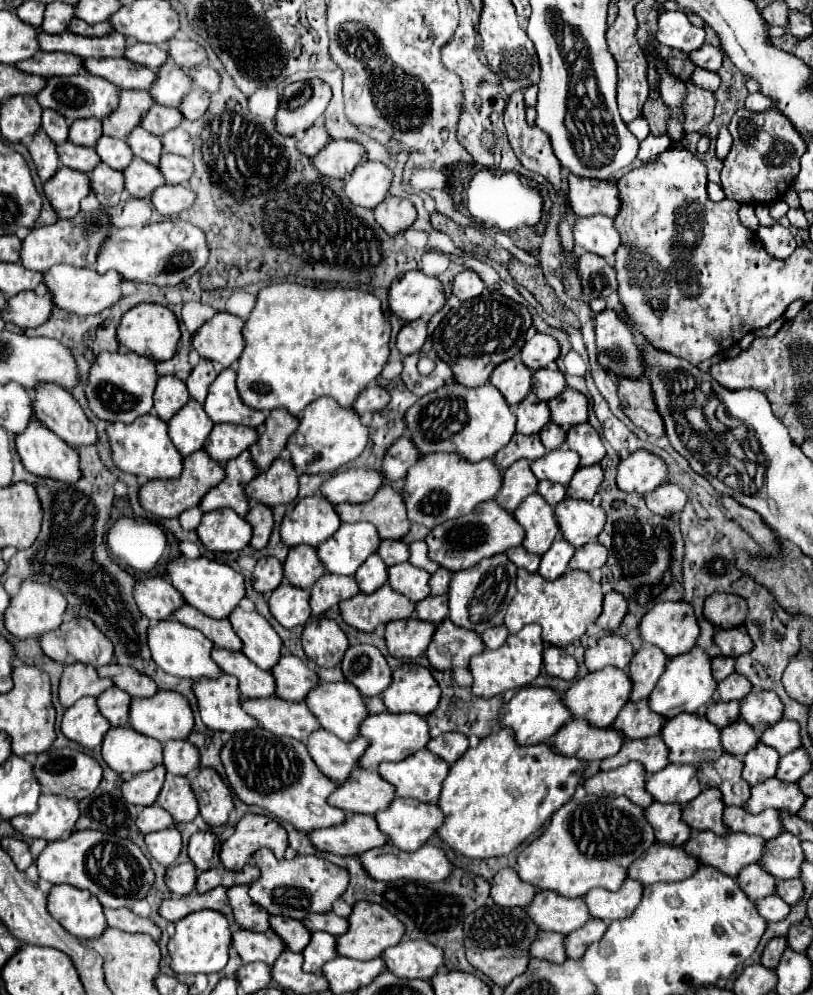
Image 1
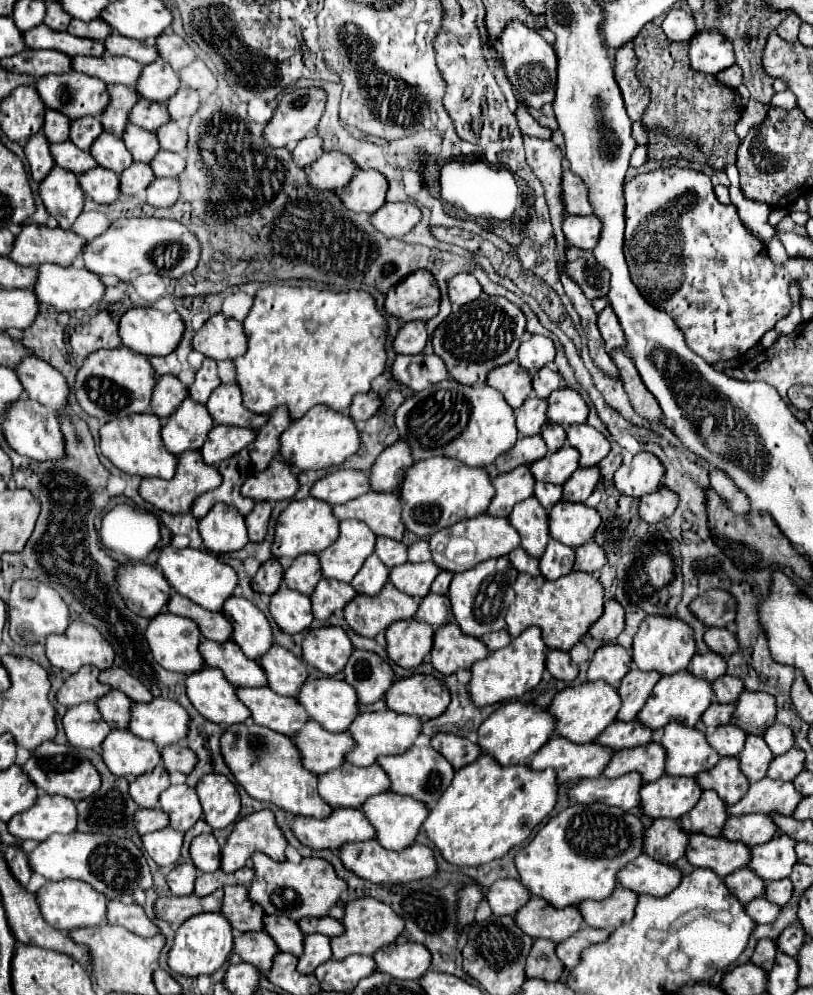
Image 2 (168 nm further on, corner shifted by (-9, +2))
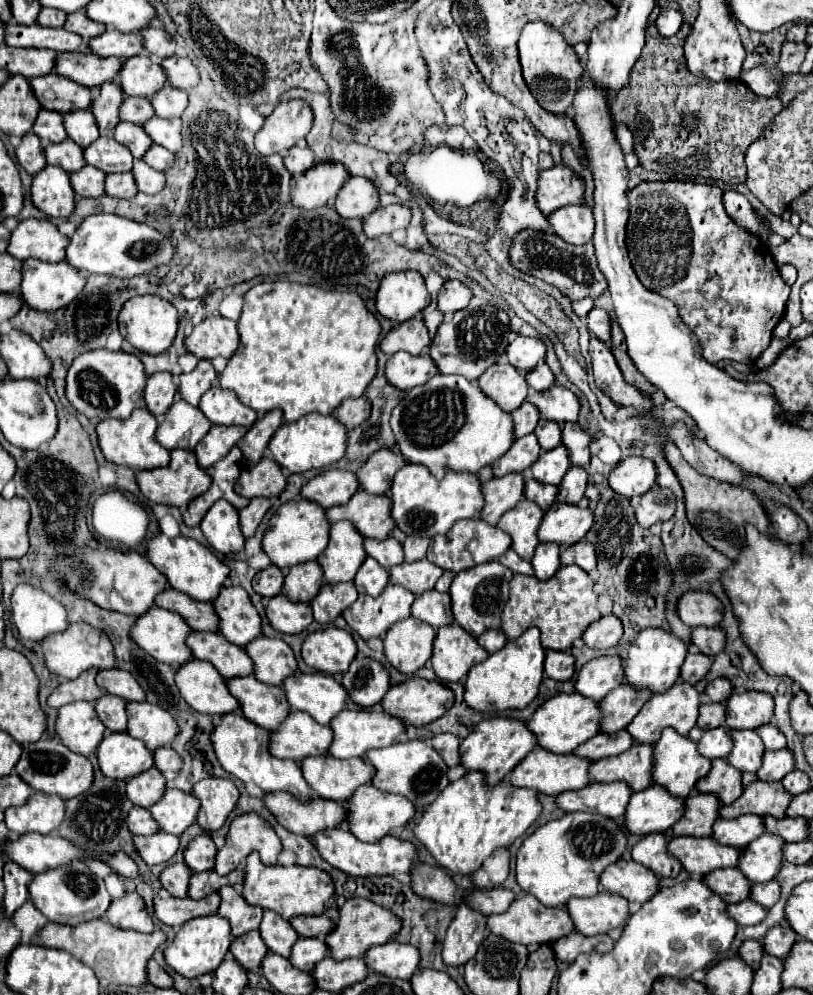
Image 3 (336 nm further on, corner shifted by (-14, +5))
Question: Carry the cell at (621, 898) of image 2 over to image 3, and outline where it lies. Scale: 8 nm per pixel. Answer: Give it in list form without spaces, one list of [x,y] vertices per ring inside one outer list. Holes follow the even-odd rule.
[[[600,890],[600,894],[592,898],[570,898],[566,906],[576,930],[586,936],[604,934],[610,928],[624,926],[630,916],[628,902],[608,890]]]

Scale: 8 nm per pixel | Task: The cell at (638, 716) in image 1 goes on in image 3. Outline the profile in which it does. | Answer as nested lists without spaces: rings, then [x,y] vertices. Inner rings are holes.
[[[618,730],[618,732],[612,732],[612,734],[598,732],[598,734],[592,736],[590,740],[586,740],[582,746],[578,746],[578,748],[574,750],[574,754],[584,756],[584,758],[590,758],[590,760],[596,762],[596,760],[606,758],[606,756],[622,754],[622,752],[626,752],[632,744],[634,744],[634,740],[632,740],[632,736],[630,736],[626,730]]]

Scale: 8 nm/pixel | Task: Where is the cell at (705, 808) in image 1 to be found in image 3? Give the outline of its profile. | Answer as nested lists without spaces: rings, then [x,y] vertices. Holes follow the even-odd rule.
[[[692,794],[686,798],[686,812],[674,824],[674,836],[712,836],[712,826],[720,818],[716,794]]]

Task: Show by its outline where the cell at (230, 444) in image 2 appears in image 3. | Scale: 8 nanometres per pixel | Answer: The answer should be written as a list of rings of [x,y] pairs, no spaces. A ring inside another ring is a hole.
[[[212,426],[210,432],[194,448],[200,468],[208,470],[220,458],[224,458],[232,446],[246,434],[244,426]]]

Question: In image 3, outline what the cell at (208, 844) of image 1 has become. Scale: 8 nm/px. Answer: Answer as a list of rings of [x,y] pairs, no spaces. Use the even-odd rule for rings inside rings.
[[[210,836],[194,838],[184,852],[184,862],[192,872],[214,870],[214,860],[216,860],[216,846]]]

